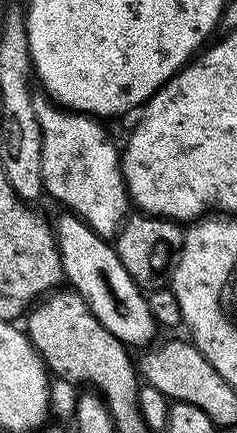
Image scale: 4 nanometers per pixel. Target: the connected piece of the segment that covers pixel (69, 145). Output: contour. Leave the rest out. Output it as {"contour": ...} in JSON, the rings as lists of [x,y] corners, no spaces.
{"contour":[[[38,94],[34,96],[34,114],[36,114],[38,118],[38,124],[42,130],[42,182],[45,190],[45,195],[47,197],[52,196],[58,203],[66,206],[67,211],[73,213],[73,215],[79,217],[84,224],[90,226],[92,230],[99,237],[103,238],[103,240],[111,241],[115,239],[115,236],[120,231],[121,225],[127,219],[127,216],[130,212],[130,201],[128,198],[127,188],[124,184],[124,176],[121,174],[120,170],[120,162],[121,155],[119,147],[115,146],[115,144],[110,140],[107,132],[92,118],[88,116],[84,116],[82,114],[76,114],[74,110],[70,110],[72,112],[62,112],[53,101],[51,101],[48,97],[42,94]]]}

